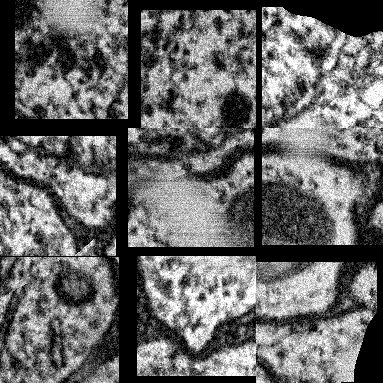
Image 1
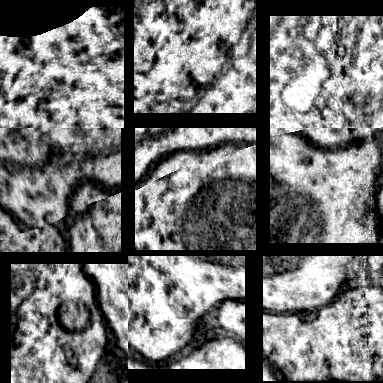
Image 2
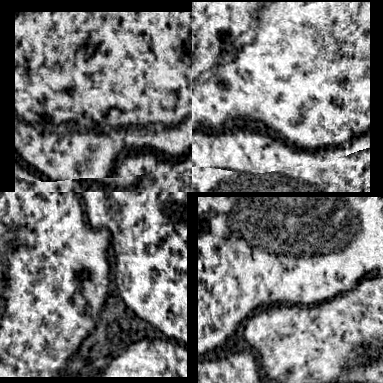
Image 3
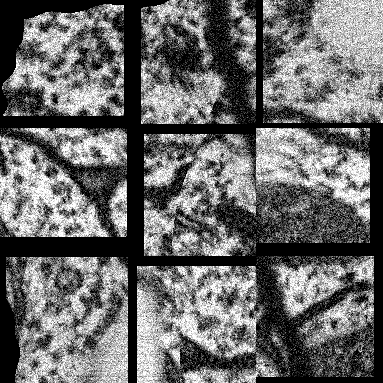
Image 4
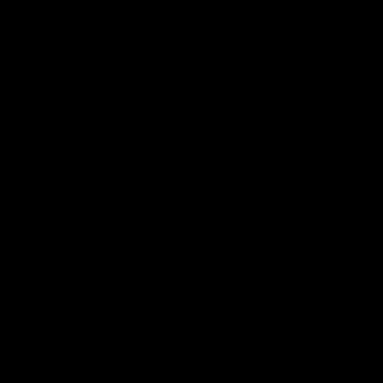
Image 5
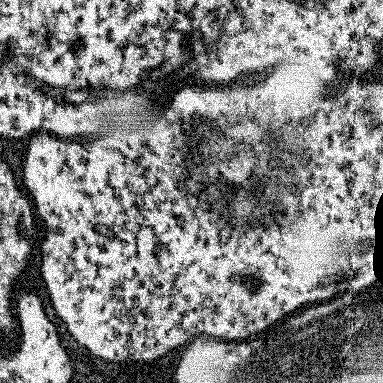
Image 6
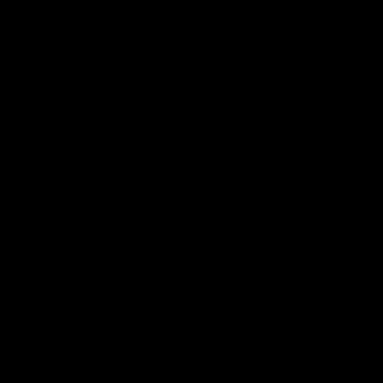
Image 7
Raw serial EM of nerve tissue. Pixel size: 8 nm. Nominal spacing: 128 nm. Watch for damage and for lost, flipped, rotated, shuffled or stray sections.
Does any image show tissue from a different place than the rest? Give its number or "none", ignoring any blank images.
none

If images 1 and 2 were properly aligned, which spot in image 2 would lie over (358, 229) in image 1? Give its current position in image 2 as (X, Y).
(339, 221)

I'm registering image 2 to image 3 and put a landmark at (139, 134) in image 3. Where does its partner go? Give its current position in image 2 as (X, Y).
(82, 155)

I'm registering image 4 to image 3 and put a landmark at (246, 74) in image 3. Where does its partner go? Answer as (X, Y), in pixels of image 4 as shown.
(301, 87)

